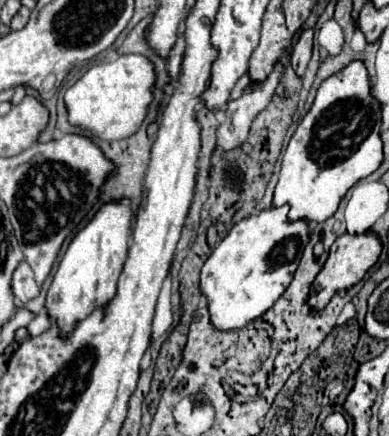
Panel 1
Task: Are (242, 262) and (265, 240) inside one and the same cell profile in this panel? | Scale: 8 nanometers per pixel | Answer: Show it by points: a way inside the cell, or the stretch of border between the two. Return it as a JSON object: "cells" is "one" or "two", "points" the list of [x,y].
{"cells":"one","points":[[254,251]]}

